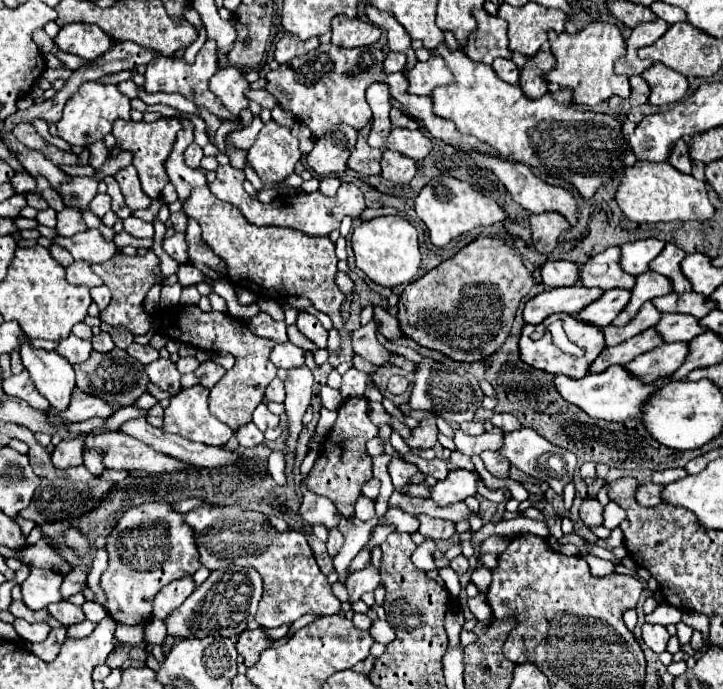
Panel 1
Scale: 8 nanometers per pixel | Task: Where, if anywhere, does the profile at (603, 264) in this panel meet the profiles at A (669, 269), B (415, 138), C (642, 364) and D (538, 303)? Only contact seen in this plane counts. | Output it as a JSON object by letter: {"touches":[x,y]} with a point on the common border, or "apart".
{"A":"apart","B":"apart","C":"apart","D":{"touches":[591,287]}}

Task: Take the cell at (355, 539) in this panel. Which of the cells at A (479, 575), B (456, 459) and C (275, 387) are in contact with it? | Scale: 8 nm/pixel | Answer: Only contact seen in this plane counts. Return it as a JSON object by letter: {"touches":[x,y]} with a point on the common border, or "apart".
{"A":"apart","B":"apart","C":"apart"}

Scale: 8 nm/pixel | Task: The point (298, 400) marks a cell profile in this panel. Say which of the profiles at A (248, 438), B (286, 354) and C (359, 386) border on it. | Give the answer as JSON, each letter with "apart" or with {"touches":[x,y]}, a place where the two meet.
{"A":"apart","B":{"touches":[296,367]},"C":"apart"}

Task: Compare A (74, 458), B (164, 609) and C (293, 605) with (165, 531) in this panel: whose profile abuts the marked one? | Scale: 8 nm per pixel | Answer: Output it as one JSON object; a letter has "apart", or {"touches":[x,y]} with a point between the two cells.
{"A":"apart","B":{"touches":[163,586]},"C":{"touches":[194,539]}}

